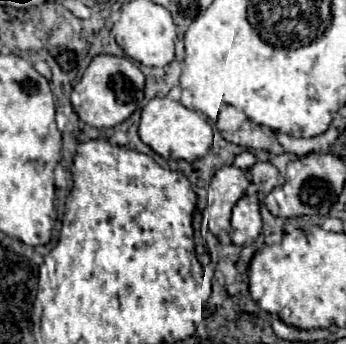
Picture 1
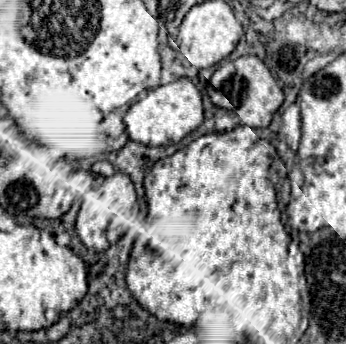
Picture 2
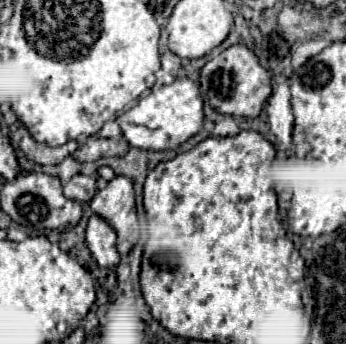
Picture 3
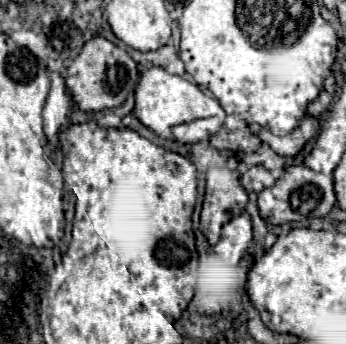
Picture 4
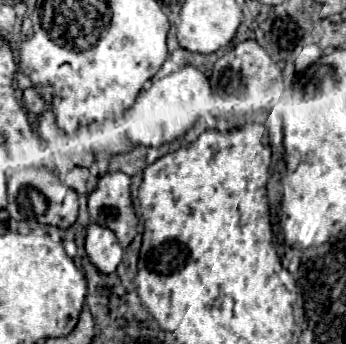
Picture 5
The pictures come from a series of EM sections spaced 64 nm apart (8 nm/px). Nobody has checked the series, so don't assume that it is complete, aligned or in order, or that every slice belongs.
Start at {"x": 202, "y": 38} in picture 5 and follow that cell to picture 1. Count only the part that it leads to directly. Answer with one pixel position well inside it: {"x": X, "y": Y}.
{"x": 145, "y": 31}

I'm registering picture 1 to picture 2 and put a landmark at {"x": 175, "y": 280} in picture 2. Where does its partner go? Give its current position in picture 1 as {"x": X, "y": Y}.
{"x": 158, "y": 303}

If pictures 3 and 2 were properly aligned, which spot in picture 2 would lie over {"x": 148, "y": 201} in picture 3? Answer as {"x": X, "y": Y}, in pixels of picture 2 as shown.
{"x": 147, "y": 197}

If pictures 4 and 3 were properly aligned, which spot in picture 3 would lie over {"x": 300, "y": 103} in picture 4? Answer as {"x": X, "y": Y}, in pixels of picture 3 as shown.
{"x": 37, "y": 112}

